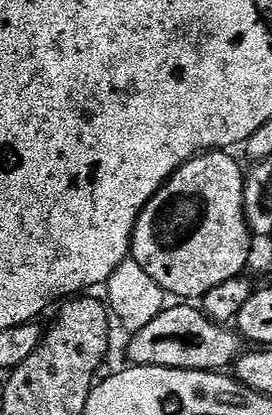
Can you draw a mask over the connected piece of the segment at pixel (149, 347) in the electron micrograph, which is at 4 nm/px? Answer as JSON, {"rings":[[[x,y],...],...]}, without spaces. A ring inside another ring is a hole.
{"rings":[[[170,304],[167,305],[165,310],[160,312],[160,316],[156,316],[156,320],[152,320],[149,324],[144,324],[144,328],[133,331],[129,335],[130,343],[126,346],[126,354],[130,357],[128,360],[130,366],[159,366],[160,368],[172,368],[173,370],[212,370],[215,372],[225,371],[227,368],[233,367],[242,353],[244,353],[244,339],[241,334],[235,332],[233,329],[227,328],[223,323],[213,322],[208,315],[202,313],[201,309],[195,308],[194,310],[190,304]]]}

